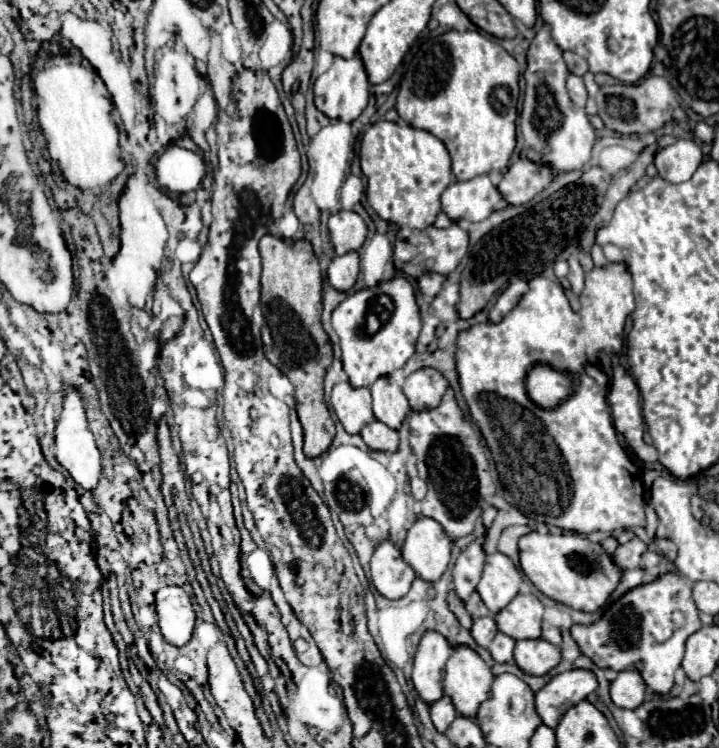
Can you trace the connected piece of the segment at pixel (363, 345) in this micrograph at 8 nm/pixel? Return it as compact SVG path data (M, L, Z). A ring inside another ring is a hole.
M404 276L380 282L374 288L362 288L338 304L332 312L332 326L340 338L342 362L350 384L354 388L370 386L376 378L390 376L402 368L414 354L422 328L414 288Z

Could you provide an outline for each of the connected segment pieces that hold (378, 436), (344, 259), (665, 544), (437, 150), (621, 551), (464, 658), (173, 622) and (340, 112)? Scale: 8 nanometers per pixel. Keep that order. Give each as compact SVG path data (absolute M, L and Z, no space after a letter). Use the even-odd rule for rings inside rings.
M372 420L370 424L366 424L360 436L372 450L394 452L398 448L398 432L388 428L386 424L380 424L380 420Z
M348 252L344 256L336 256L328 266L328 282L332 288L346 292L352 290L358 278L360 266L358 266L358 252Z
M656 538L656 540L654 540L654 546L656 546L670 562L676 560L676 546L674 546L670 540L660 540L660 538Z
M380 120L362 136L360 164L368 178L366 200L382 220L418 230L434 224L440 196L452 182L450 154L436 136L408 124Z
M632 538L630 542L618 546L618 550L614 552L614 560L618 564L620 570L626 568L638 568L642 562L642 554L648 550L648 544L640 538Z
M464 644L454 648L452 658L446 662L444 694L452 698L462 716L476 714L478 706L490 696L492 682L494 674L478 652L464 648Z
M164 586L156 592L156 612L158 612L158 626L164 634L164 640L174 646L188 644L196 614L192 602L184 588L180 586Z
M356 54L354 58L336 56L330 70L318 76L318 80L314 82L314 102L318 110L324 112L326 116L352 122L364 112L368 104L368 90L370 90L370 82L368 82L368 74L364 70L364 62L360 54Z

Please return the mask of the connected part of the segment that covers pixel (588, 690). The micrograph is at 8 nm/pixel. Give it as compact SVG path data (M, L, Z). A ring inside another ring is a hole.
M574 668L562 672L536 694L536 712L546 726L556 728L562 714L574 704L586 700L596 688L598 680L592 670Z

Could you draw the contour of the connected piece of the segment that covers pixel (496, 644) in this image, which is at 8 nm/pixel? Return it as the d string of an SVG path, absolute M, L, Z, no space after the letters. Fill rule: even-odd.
M498 632L488 650L490 650L490 654L492 654L492 658L496 662L512 662L512 658L514 658L514 646L516 646L514 638Z

